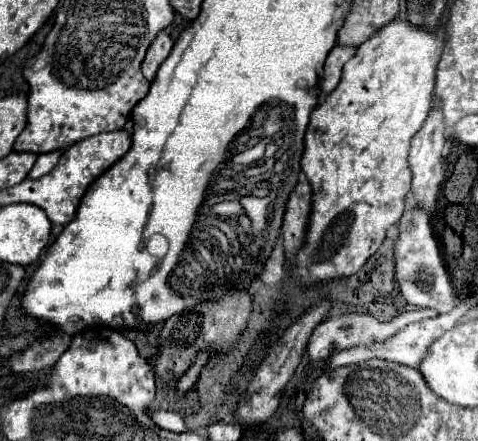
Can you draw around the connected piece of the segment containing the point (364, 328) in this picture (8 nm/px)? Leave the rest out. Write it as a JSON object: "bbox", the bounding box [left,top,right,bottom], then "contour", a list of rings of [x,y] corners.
{"bbox":[307,309,429,361],"contour":[[[413,309],[405,315],[399,315],[395,317],[393,321],[389,323],[379,323],[377,319],[369,317],[365,319],[367,313],[353,313],[353,315],[337,315],[337,317],[327,317],[323,323],[317,325],[317,329],[313,331],[311,339],[309,339],[309,345],[307,345],[307,353],[311,357],[311,361],[323,361],[327,359],[329,355],[333,355],[335,351],[341,351],[341,349],[349,349],[349,347],[369,347],[373,343],[381,343],[383,337],[387,337],[387,331],[399,331],[403,325],[407,323],[413,323],[413,321],[421,321],[425,317],[429,317],[429,311],[427,309]]]}

